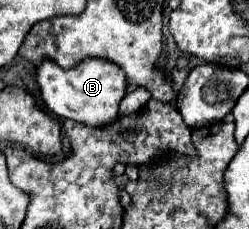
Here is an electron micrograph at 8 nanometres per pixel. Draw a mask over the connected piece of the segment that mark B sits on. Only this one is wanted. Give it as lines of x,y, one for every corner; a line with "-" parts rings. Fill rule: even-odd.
87,57
67,71
51,61
45,61
37,67
37,79
41,79
41,95
53,115
61,119
73,119
89,127
103,127
105,123
111,123
111,119
117,119
119,103
129,89
121,67
117,67
113,61
97,57

